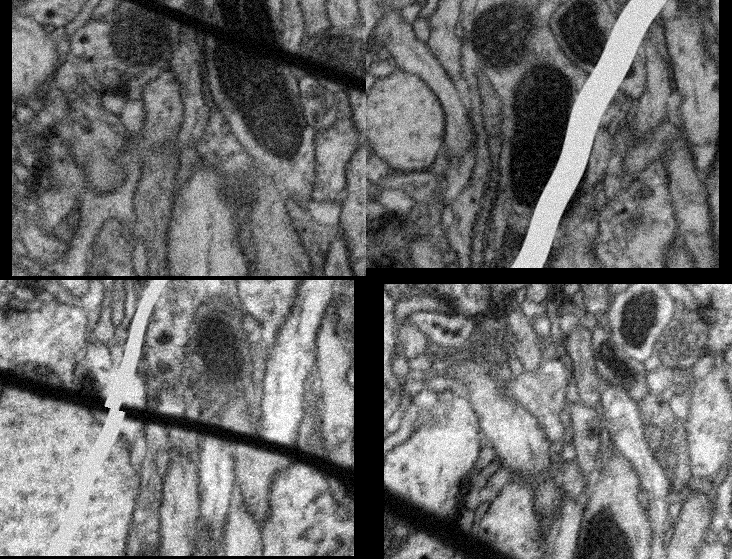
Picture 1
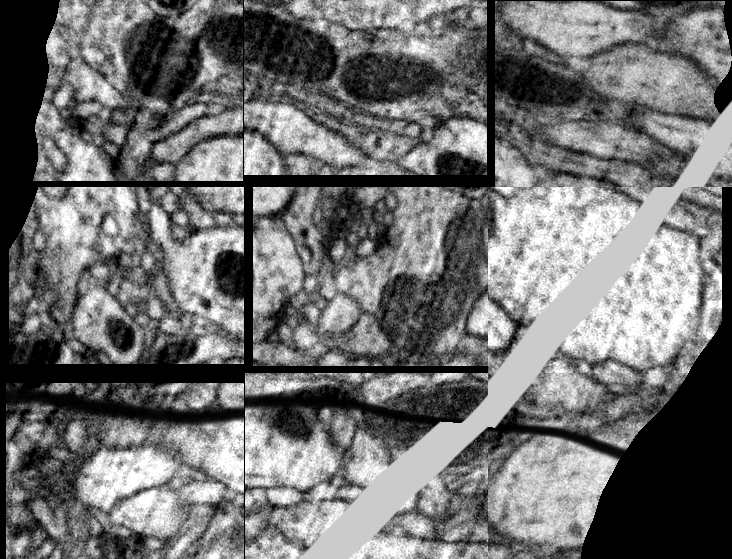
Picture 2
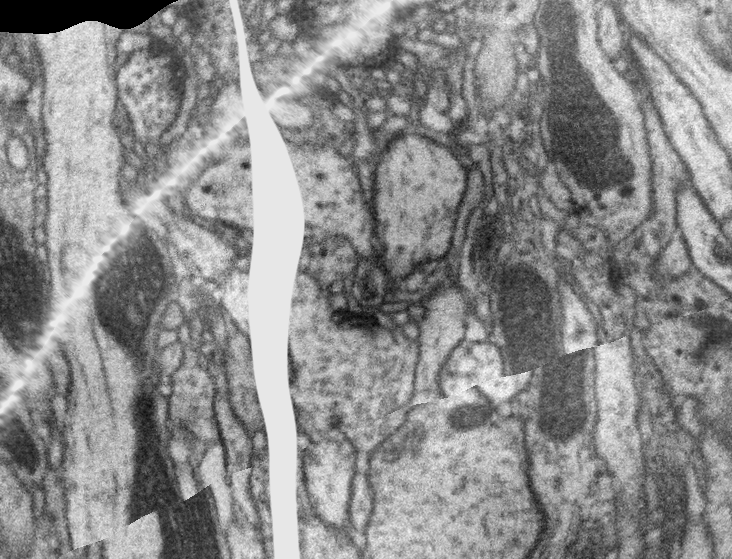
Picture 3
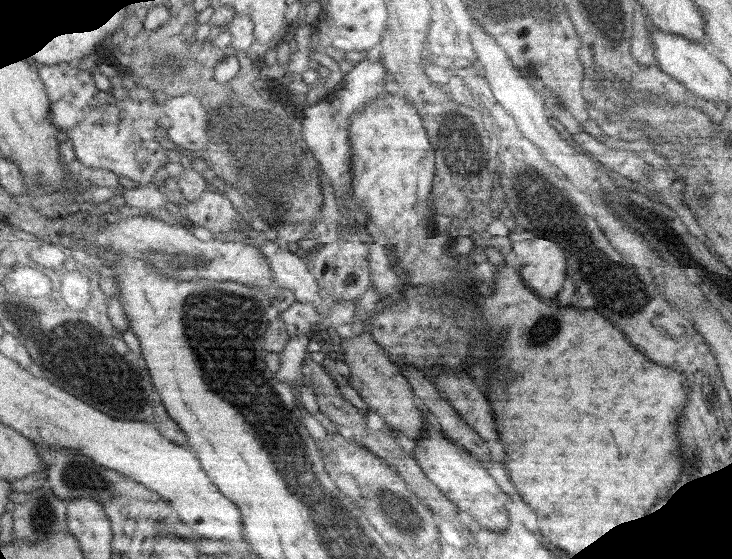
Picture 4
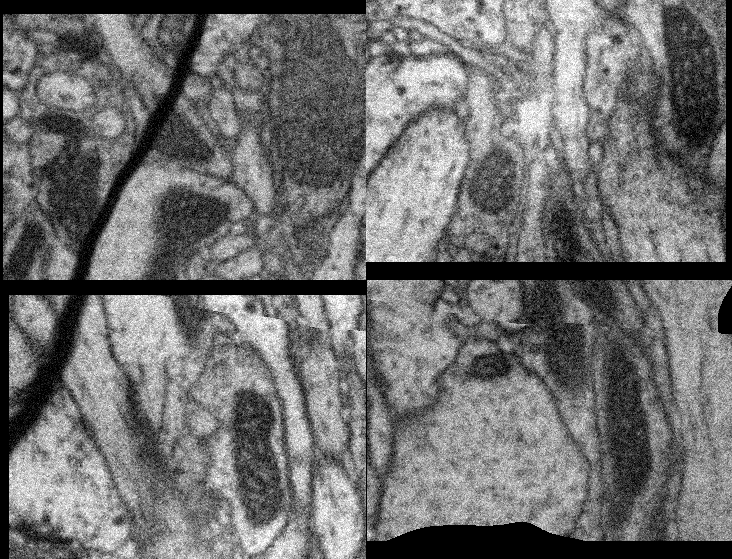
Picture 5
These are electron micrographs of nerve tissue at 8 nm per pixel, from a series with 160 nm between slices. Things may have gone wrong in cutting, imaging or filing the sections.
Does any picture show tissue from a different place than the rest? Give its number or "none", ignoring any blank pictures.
none

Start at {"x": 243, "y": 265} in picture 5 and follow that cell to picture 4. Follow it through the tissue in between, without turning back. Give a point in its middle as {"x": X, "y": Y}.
{"x": 292, "y": 358}

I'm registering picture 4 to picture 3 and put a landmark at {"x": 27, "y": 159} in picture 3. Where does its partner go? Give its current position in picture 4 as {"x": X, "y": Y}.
{"x": 65, "y": 268}

